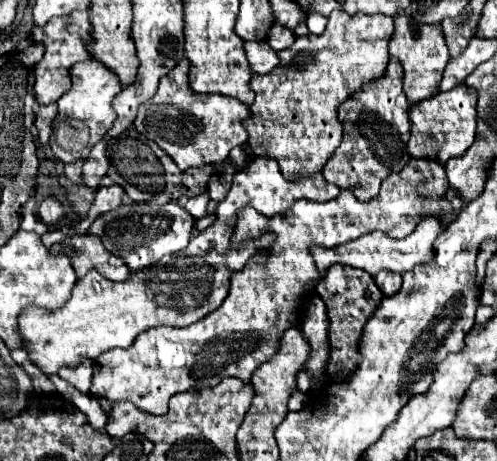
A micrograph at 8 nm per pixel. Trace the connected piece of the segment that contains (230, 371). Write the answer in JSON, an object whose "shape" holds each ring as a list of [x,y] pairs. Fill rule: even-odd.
{"shape":[[[410,159],[400,171],[382,181],[380,193],[368,203],[359,202],[352,191],[342,189],[340,195],[326,203],[300,199],[286,215],[266,219],[252,207],[238,215],[232,247],[244,239],[256,239],[264,231],[276,233],[276,243],[270,249],[256,253],[242,271],[232,273],[230,293],[226,301],[208,317],[188,327],[152,327],[142,331],[128,349],[112,349],[94,361],[90,393],[110,401],[130,401],[150,415],[164,415],[172,395],[188,389],[216,387],[224,377],[238,377],[250,383],[252,373],[272,357],[280,347],[282,331],[298,319],[298,305],[308,283],[320,279],[314,265],[310,245],[336,247],[370,231],[388,233],[388,237],[408,237],[422,217],[436,211],[448,211],[448,201],[442,201],[448,191],[446,171],[436,161]],[[136,391],[144,391],[142,403],[136,401]]]}

